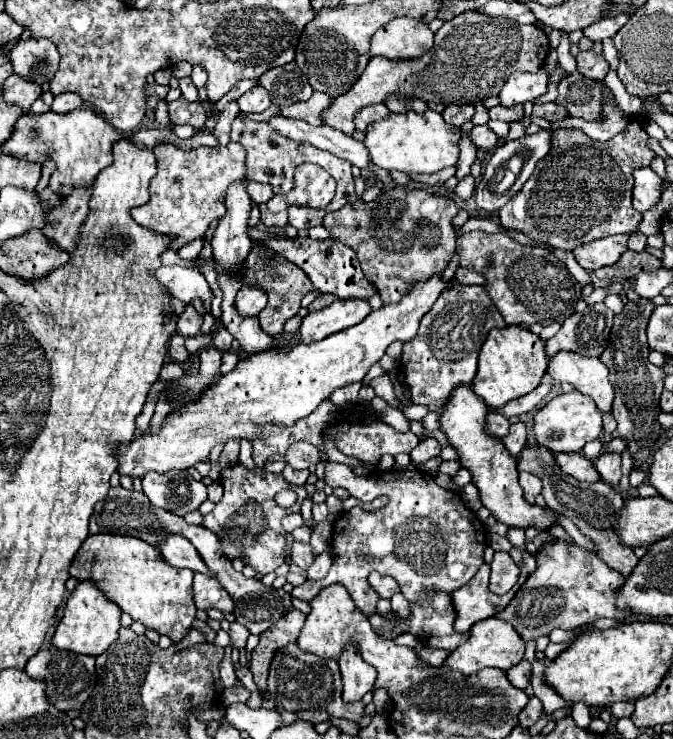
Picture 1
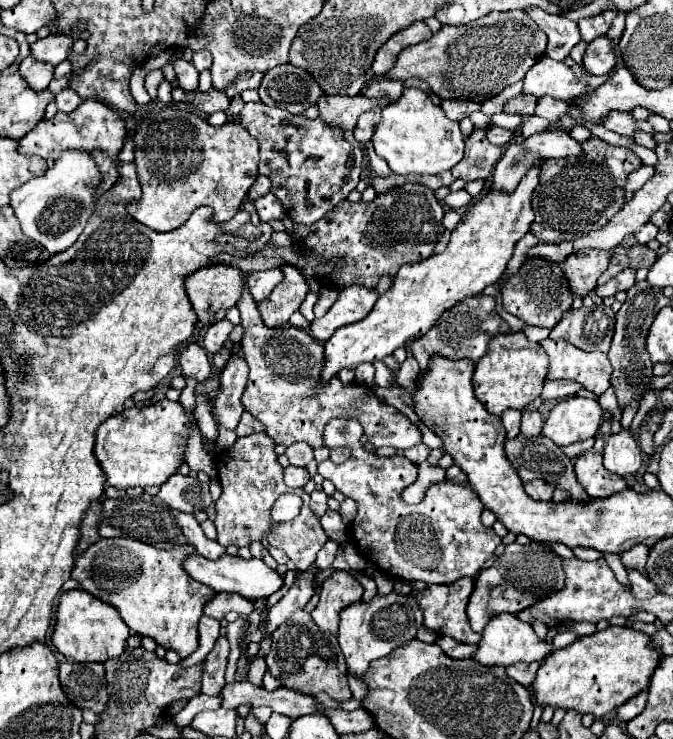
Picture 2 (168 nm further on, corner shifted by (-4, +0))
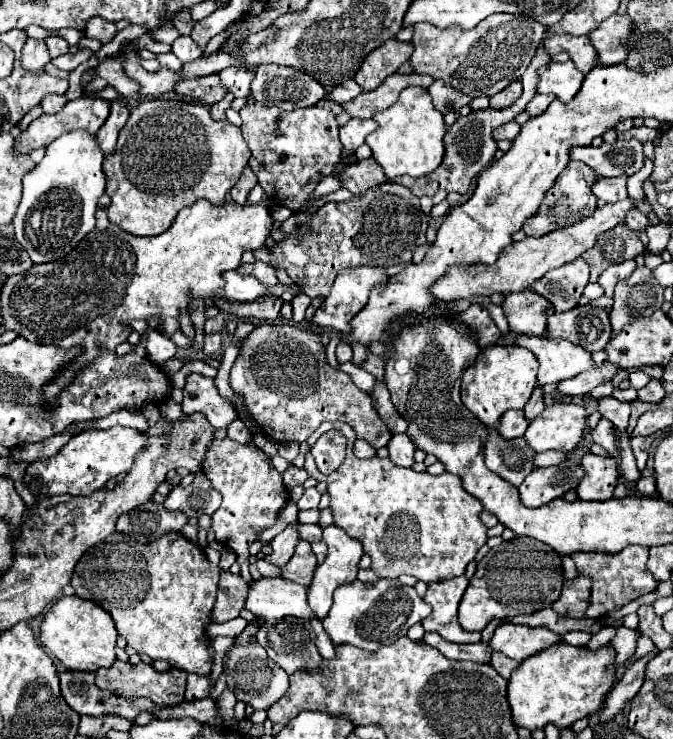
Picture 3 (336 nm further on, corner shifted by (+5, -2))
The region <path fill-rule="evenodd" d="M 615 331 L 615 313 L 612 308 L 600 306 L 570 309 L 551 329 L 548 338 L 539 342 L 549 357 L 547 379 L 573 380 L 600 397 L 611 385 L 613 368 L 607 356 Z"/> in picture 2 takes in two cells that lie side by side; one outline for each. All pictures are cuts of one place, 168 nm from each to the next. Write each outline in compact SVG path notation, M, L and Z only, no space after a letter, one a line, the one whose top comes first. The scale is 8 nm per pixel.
M600 306L570 309L551 329L549 338L564 339L584 352L609 352L615 331L615 313L612 308Z
M548 337L539 343L549 357L547 379L576 381L598 397L611 385L613 368L607 354L584 352L564 339Z

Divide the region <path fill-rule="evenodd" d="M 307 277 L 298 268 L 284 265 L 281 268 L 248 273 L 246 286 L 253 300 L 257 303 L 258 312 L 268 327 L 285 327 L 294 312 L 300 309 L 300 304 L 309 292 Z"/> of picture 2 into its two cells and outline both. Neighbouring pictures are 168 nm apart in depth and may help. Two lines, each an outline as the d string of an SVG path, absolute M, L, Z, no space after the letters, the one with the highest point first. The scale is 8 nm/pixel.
M281 267L284 279L273 288L267 299L257 303L258 312L268 327L285 327L309 292L307 277L298 268Z
M270 268L269 270L248 273L246 286L250 295L256 303L263 301L273 293L273 288L282 282L284 275L281 268Z

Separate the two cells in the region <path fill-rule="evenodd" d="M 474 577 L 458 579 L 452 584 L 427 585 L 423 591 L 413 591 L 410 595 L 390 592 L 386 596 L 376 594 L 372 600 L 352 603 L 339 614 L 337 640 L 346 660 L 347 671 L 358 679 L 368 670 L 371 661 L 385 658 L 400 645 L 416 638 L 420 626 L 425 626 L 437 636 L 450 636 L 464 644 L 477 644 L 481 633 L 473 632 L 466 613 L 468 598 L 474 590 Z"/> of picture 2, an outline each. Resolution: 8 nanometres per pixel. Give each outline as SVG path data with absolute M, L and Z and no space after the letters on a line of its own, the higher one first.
M474 577L458 579L452 584L427 585L423 591L413 591L411 596L417 598L424 615L424 625L437 634L437 636L450 636L464 644L477 644L481 633L473 632L466 613L468 598L474 590Z
M390 592L386 596L376 594L372 600L352 603L339 614L337 640L346 660L347 671L358 679L368 670L371 661L385 658L400 645L407 644L416 638L416 632L424 625L424 615L417 598L411 595Z

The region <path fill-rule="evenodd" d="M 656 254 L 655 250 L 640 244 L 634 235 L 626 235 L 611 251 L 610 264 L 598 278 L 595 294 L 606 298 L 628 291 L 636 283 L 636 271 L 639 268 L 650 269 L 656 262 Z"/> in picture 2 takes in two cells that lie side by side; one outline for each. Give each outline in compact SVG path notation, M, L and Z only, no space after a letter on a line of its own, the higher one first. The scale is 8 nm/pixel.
M626 235L624 240L611 251L610 264L598 278L597 285L606 284L618 272L628 268L634 271L639 268L650 269L656 262L656 254L655 250L651 250L645 244L640 244L634 235Z
M632 268L618 272L612 279L608 280L604 285L597 285L594 289L595 294L600 298L606 298L607 296L615 296L616 293L623 290L628 291L636 283L636 271Z

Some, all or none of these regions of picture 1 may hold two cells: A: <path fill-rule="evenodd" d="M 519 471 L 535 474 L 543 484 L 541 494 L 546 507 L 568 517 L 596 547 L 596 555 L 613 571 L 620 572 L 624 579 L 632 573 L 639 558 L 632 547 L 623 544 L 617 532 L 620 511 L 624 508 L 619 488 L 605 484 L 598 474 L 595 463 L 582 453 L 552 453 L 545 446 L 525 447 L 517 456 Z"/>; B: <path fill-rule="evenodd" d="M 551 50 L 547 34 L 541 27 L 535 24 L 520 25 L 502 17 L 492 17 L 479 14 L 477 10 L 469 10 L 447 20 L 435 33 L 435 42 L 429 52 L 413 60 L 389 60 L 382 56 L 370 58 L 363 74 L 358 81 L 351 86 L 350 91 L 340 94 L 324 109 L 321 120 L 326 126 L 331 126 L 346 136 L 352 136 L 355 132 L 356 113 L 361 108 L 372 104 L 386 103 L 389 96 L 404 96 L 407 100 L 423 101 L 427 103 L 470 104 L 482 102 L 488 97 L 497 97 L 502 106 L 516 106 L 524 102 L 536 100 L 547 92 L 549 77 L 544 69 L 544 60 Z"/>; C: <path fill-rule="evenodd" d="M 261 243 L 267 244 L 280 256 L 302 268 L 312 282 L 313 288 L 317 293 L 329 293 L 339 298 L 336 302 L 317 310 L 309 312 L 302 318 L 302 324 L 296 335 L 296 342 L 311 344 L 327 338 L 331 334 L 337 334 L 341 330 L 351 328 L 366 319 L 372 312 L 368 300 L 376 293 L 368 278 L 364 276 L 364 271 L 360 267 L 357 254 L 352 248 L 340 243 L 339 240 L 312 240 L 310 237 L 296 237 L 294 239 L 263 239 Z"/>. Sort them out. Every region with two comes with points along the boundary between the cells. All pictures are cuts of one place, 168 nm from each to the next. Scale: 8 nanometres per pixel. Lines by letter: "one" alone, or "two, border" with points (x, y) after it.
A: two, border (555, 453), (555, 463), (567, 475), (581, 481), (593, 482), (600, 479)
B: two, border (543, 67), (541, 66), (533, 72), (513, 72), (502, 83), (497, 97)
C: two, border (339, 299), (358, 298), (367, 301)

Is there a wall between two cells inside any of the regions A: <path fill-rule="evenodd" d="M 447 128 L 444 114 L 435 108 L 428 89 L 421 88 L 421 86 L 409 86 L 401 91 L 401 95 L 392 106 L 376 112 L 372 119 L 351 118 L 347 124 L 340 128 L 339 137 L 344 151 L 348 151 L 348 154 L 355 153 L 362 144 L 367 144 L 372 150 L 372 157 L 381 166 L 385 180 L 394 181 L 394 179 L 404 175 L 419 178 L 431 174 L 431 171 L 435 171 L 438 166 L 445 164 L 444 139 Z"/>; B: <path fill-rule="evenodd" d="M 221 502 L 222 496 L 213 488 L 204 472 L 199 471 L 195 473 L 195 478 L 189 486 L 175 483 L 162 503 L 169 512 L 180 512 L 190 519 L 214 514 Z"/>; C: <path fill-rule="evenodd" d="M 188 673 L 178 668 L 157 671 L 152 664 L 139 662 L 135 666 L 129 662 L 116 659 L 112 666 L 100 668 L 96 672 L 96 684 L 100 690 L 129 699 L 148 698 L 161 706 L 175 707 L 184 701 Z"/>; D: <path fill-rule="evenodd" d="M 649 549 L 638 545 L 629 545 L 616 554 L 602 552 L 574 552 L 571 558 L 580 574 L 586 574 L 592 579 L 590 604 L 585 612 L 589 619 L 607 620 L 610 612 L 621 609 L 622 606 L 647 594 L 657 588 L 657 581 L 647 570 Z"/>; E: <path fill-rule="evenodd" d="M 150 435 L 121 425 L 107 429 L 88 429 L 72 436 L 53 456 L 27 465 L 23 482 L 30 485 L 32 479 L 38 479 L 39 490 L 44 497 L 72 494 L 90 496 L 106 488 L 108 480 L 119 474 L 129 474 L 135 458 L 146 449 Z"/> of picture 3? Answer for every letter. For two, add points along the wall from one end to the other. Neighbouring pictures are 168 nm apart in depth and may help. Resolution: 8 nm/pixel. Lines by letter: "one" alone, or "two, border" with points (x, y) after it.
A: two, border (371, 119), (375, 122), (376, 127), (366, 137), (366, 143)
B: one
C: one
D: one
E: one

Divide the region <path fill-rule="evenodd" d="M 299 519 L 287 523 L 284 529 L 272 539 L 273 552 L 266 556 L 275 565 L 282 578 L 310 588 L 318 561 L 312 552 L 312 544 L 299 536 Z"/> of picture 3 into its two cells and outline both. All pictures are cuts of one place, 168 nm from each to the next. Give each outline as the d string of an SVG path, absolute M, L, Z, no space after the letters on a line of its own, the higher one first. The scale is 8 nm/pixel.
M299 519L287 523L280 534L272 539L273 552L270 556L266 556L266 559L271 565L275 565L277 569L281 570L284 564L289 562L295 552L295 547L302 541L301 536L299 536L299 526L301 524L302 522Z
M302 539L295 547L295 552L289 562L284 564L280 571L282 578L296 582L301 586L310 588L313 583L315 569L318 566L318 561L315 553L312 552L312 544Z

